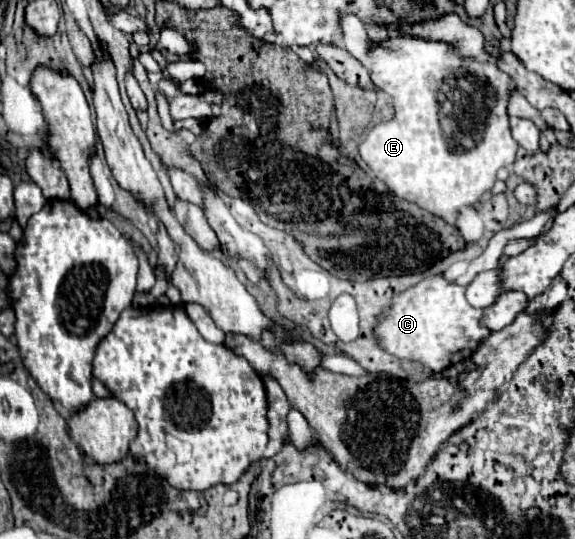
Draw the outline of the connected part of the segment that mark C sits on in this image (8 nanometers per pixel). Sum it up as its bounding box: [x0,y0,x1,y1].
[375,275,491,373]

